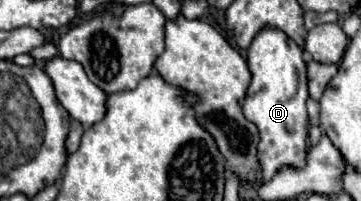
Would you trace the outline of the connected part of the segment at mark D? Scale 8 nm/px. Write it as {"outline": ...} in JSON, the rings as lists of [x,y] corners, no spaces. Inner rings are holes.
{"outline":[[[263,28],[249,46],[247,64],[253,78],[243,104],[243,114],[259,128],[259,162],[263,170],[261,180],[269,180],[269,176],[273,176],[273,172],[285,164],[305,164],[308,127],[305,100],[309,94],[304,63],[303,49],[293,40],[287,44],[287,36],[279,28]]]}

